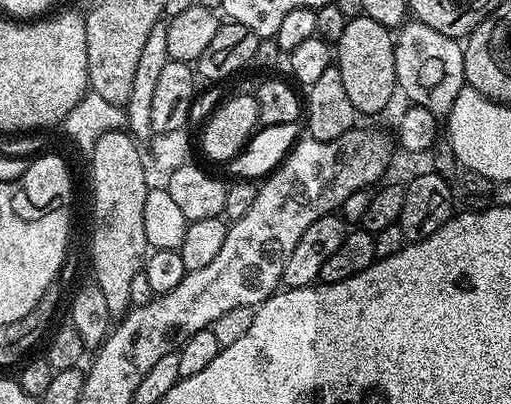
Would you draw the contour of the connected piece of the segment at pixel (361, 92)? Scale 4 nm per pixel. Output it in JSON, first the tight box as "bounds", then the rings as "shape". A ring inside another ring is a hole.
{"bounds":[337,16,397,116],"shape":[[[352,16],[345,26],[345,34],[341,34],[337,45],[337,67],[341,70],[341,79],[345,81],[345,90],[349,93],[349,102],[353,102],[356,113],[371,116],[374,112],[382,113],[397,87],[394,72],[394,48],[392,29],[381,26],[381,22],[373,22],[368,16]]]}

